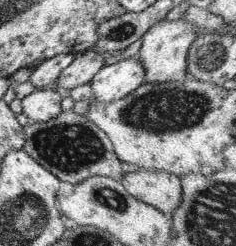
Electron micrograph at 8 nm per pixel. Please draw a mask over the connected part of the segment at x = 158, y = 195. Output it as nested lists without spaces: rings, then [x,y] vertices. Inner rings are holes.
[[[139,169],[121,177],[125,189],[137,199],[172,215],[182,202],[180,177],[164,171]]]

